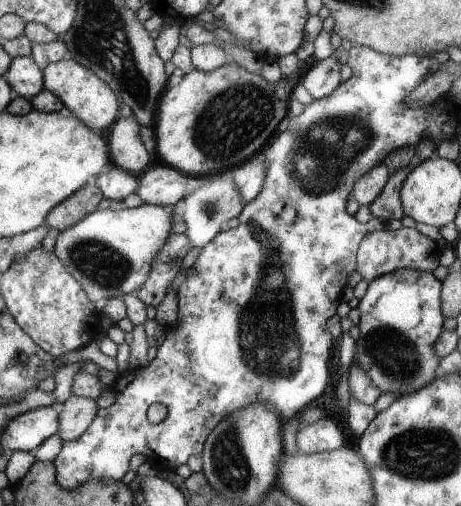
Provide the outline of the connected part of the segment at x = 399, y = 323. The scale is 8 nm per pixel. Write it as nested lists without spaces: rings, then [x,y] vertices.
[[[415,270],[396,271],[368,282],[368,288],[359,300],[361,312],[360,336],[356,340],[354,360],[383,392],[396,391],[400,396],[412,394],[435,379],[435,370],[440,359],[434,352],[434,345],[443,332],[445,318],[441,309],[442,281],[433,272]]]

